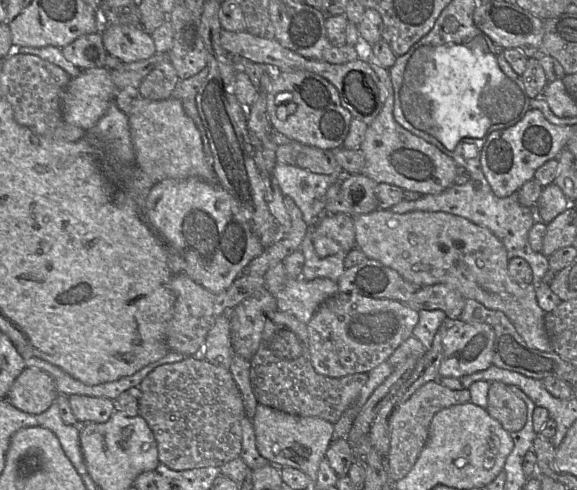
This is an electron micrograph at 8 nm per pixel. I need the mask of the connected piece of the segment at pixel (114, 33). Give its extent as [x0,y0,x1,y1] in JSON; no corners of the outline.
[102,25,156,64]

